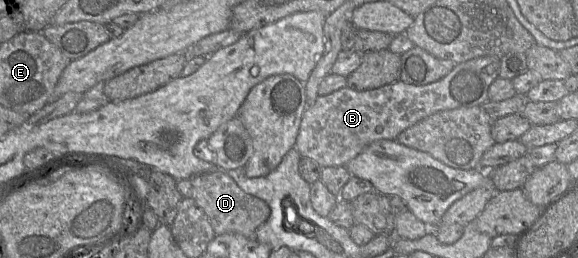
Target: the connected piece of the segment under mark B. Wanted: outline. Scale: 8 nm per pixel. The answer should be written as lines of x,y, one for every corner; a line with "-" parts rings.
482,56
456,64
445,77
423,86
406,84
397,80
371,90
357,91
344,87
324,96
318,95
315,102
304,111
294,147
301,157
312,159
321,168
345,167
372,142
382,139
396,140
401,132
436,112
480,106
489,101
488,89
491,83
499,77
499,68
499,57

